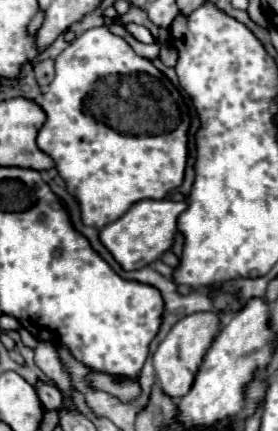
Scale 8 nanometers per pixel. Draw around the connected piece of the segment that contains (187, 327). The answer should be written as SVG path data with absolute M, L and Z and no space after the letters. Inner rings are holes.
M195 312L189 314L185 318L181 318L171 332L167 334L167 338L159 344L157 352L153 354L153 366L157 372L157 378L163 386L163 390L171 396L171 398L181 398L189 392L189 388L193 386L195 374L203 364L203 358L215 338L215 334L219 332L221 326L221 312Z

